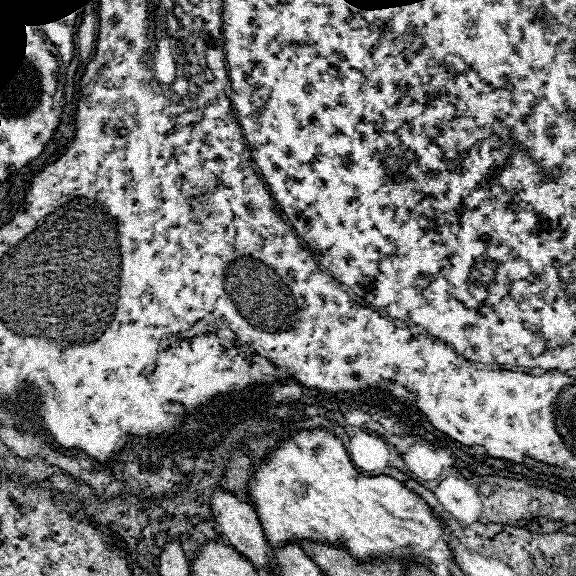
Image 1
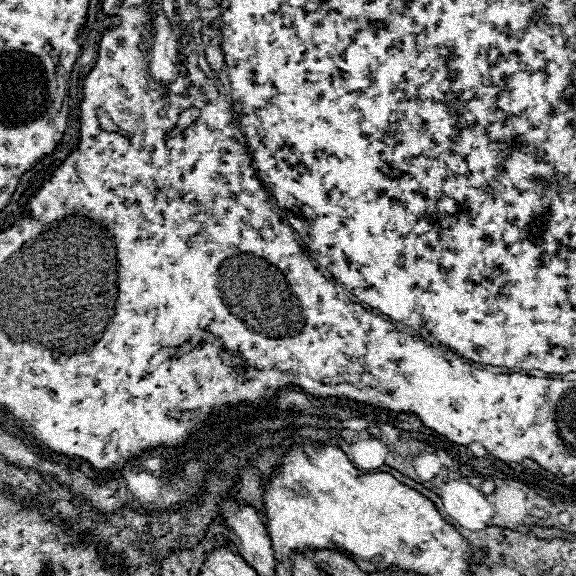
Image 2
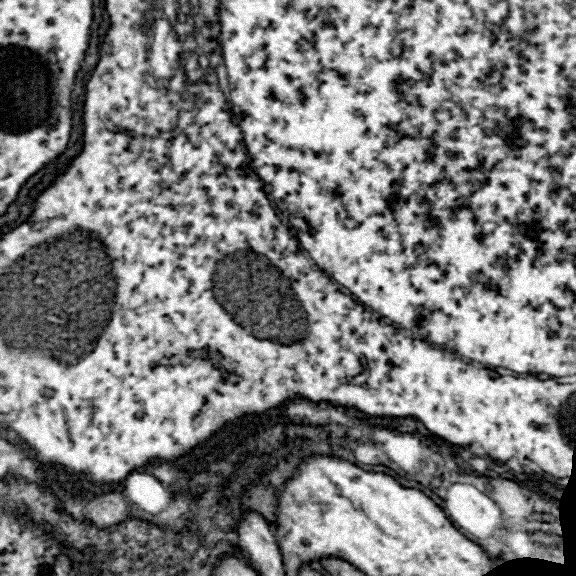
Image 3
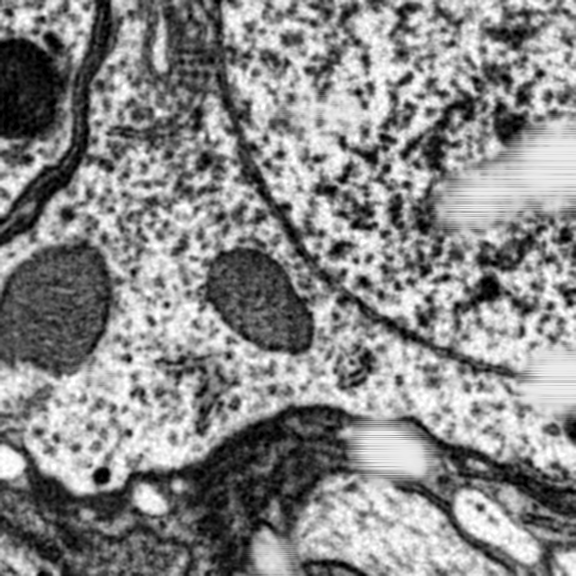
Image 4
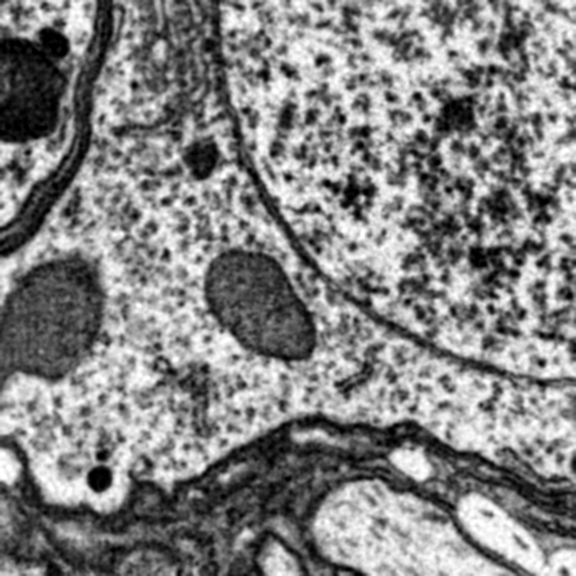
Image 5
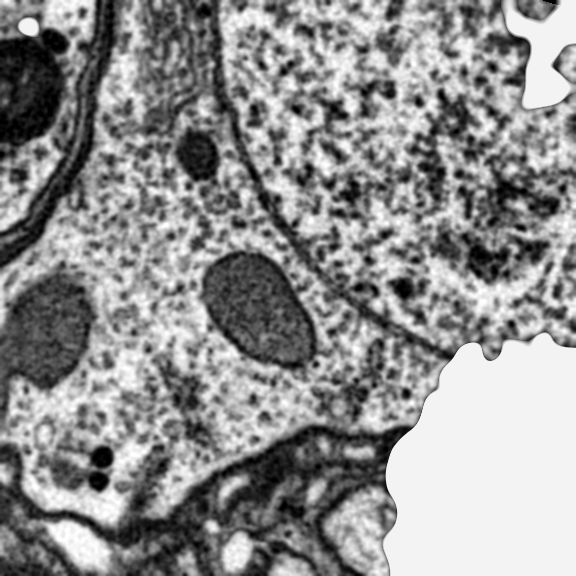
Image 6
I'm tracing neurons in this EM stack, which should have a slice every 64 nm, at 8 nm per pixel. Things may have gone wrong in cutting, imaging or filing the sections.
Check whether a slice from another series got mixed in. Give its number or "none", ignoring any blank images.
none

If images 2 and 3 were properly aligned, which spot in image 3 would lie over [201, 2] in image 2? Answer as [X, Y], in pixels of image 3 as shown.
[201, 2]

